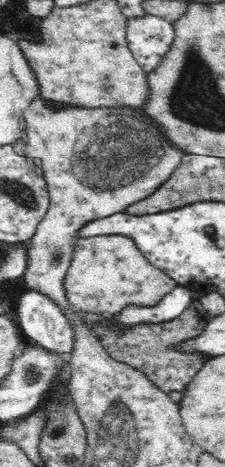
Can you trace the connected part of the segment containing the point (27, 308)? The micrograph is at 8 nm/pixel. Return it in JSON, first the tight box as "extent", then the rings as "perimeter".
{"extent":[17,290,74,360],"perimeter":[[[36,290],[24,292],[20,296],[18,304],[17,320],[19,320],[21,335],[33,338],[37,345],[59,353],[67,360],[70,352],[73,350],[74,338],[72,338],[71,325],[63,311],[50,298]]]}

